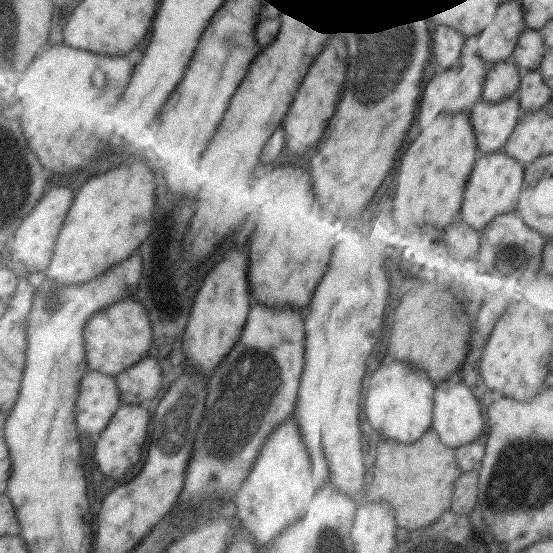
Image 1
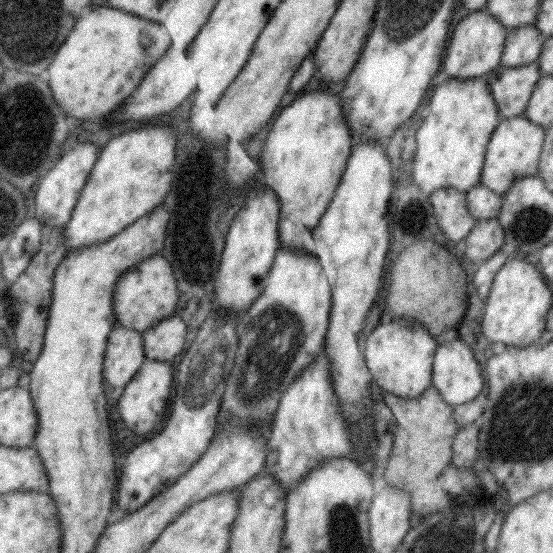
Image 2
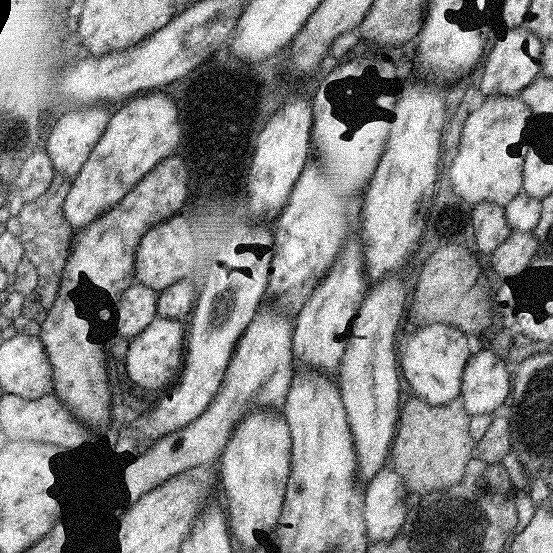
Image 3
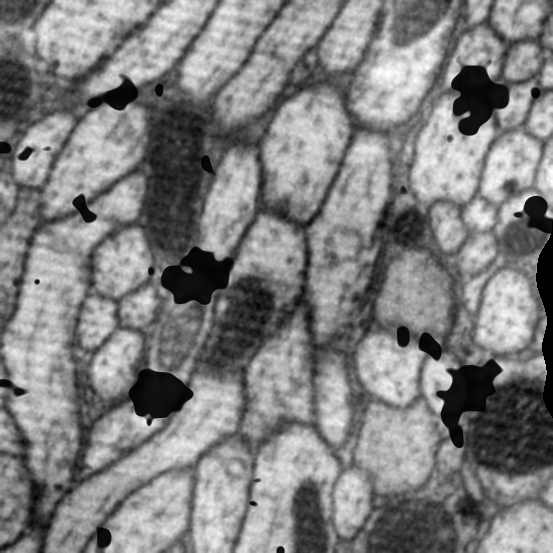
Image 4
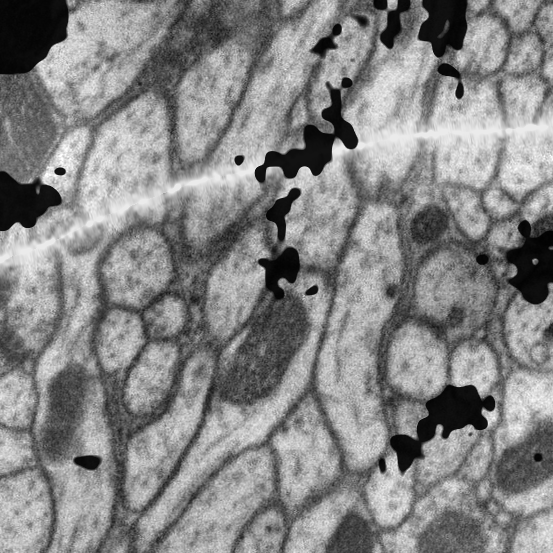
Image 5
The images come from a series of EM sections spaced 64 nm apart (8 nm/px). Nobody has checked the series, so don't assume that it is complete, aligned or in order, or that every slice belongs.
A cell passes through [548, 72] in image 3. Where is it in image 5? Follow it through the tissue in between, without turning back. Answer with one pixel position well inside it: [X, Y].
[524, 56]

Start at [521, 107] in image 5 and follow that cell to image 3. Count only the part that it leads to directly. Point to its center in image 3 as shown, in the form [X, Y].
[547, 98]

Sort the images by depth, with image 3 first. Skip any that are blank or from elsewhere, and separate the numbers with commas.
3, 4, 2, 1, 5

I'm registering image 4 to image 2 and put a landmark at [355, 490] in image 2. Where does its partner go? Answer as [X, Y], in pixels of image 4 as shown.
[321, 464]

